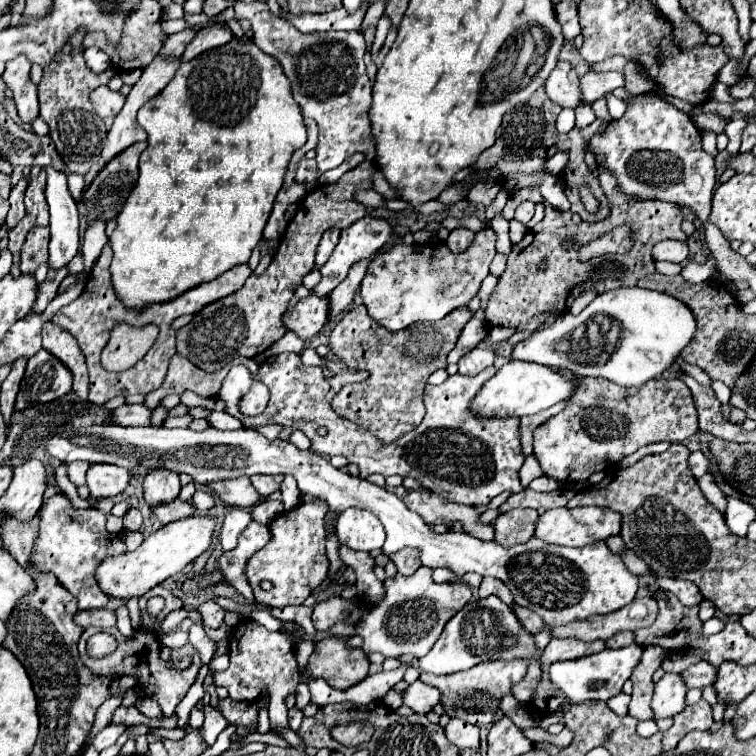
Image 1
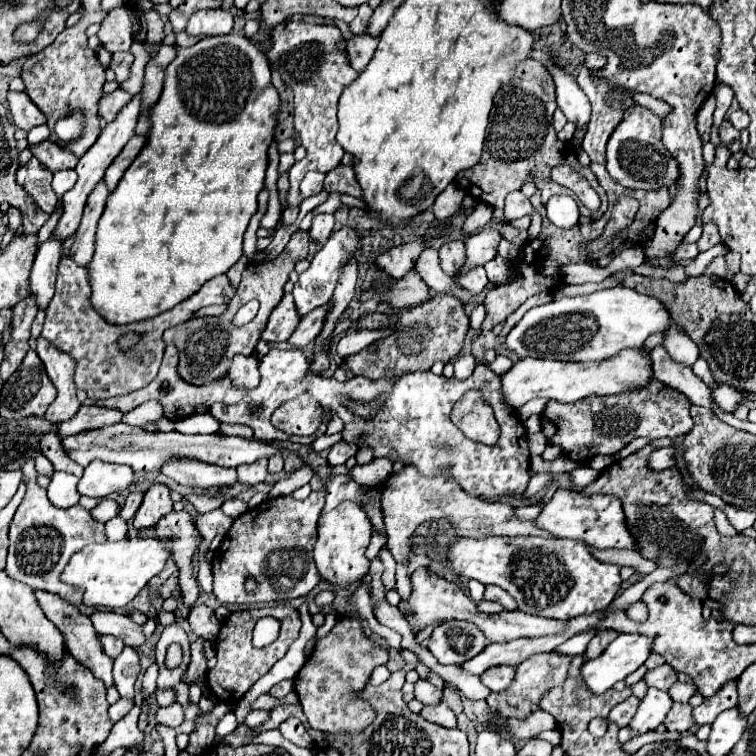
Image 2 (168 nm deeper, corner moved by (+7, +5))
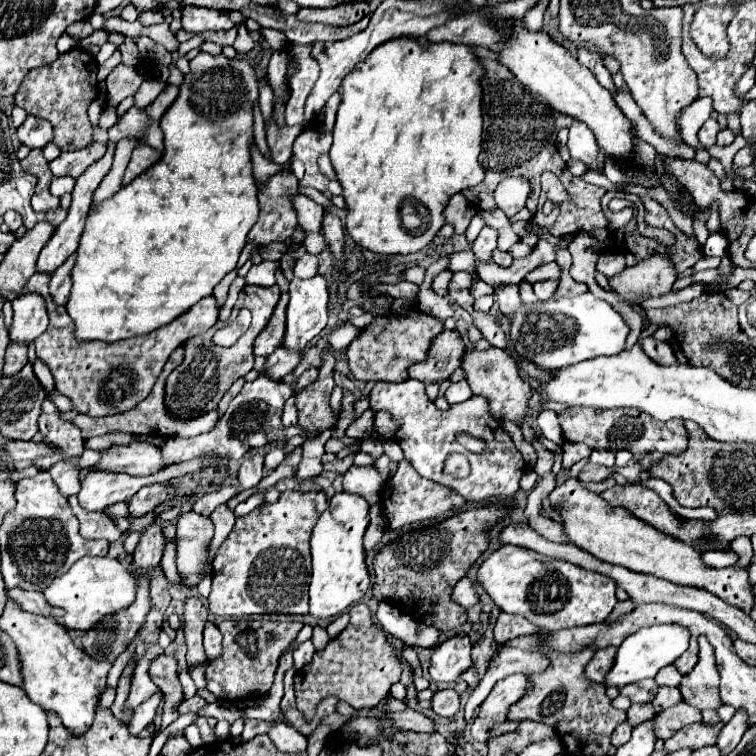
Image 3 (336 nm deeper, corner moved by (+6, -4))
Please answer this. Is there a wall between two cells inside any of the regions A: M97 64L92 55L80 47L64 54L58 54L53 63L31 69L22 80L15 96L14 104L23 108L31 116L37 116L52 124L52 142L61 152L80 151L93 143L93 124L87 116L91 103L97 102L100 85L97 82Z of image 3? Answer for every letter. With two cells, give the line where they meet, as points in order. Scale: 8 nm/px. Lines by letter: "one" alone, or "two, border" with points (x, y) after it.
A: one

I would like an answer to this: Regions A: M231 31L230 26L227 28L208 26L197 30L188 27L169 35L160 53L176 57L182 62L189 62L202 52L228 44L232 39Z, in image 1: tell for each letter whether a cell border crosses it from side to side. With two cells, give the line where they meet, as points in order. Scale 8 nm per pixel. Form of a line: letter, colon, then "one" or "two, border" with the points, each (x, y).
A: two, border (200, 29), (186, 44), (180, 59)

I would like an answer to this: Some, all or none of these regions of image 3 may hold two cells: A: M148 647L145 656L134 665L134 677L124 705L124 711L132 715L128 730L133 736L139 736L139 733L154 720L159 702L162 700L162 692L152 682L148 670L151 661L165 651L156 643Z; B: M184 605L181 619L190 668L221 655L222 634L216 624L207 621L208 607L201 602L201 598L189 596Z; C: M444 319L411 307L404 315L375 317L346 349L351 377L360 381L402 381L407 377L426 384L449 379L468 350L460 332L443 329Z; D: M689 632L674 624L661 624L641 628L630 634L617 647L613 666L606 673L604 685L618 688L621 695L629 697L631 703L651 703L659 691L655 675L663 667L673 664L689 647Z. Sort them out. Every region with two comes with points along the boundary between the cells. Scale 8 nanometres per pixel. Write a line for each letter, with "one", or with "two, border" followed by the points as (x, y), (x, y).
A: two, border (159, 691), (155, 691), (130, 713)
B: two, border (207, 621), (202, 629), (202, 646), (206, 658)
C: two, border (444, 329), (431, 340), (426, 356), (422, 360), (412, 363), (406, 369), (408, 376)
D: two, border (654, 677), (639, 679), (618, 689)

